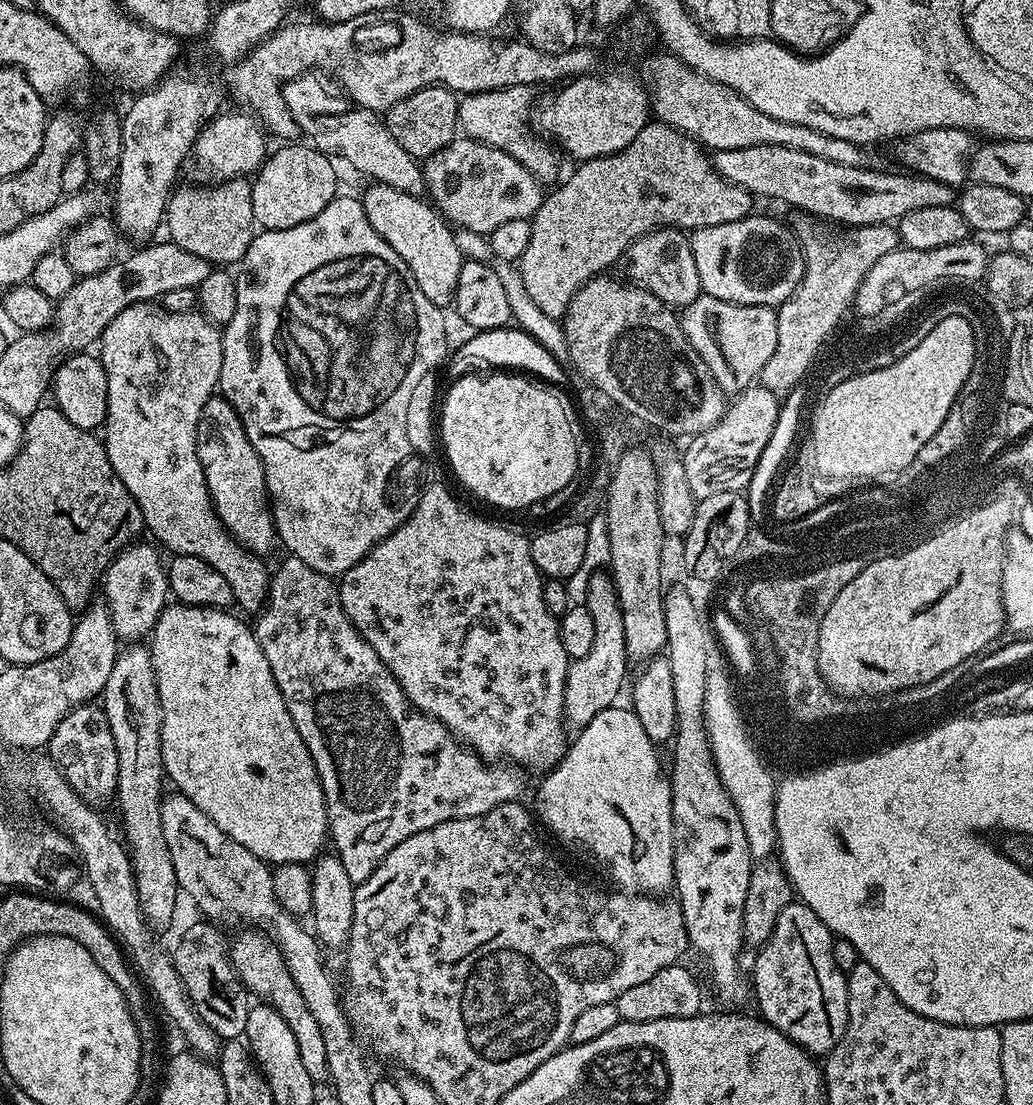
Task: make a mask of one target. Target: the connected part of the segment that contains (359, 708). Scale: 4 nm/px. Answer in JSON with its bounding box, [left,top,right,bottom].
[254,555,525,884]

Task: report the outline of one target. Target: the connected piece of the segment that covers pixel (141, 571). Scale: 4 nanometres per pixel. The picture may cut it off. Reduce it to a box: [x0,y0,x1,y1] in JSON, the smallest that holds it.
[102,542,170,642]

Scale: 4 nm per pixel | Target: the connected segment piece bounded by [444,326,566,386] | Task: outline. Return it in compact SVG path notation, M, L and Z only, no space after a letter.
M514 326L483 329L472 336L474 337L468 339L457 351L455 349L447 359L444 371L446 370L449 381L469 375L472 360L482 361L496 367L493 368L496 370L517 370L552 386L557 386L556 384L562 383L566 378L565 365L554 358L536 339Z

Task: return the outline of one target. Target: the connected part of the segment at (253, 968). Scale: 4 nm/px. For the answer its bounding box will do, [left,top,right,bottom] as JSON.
[230,930,328,1082]

